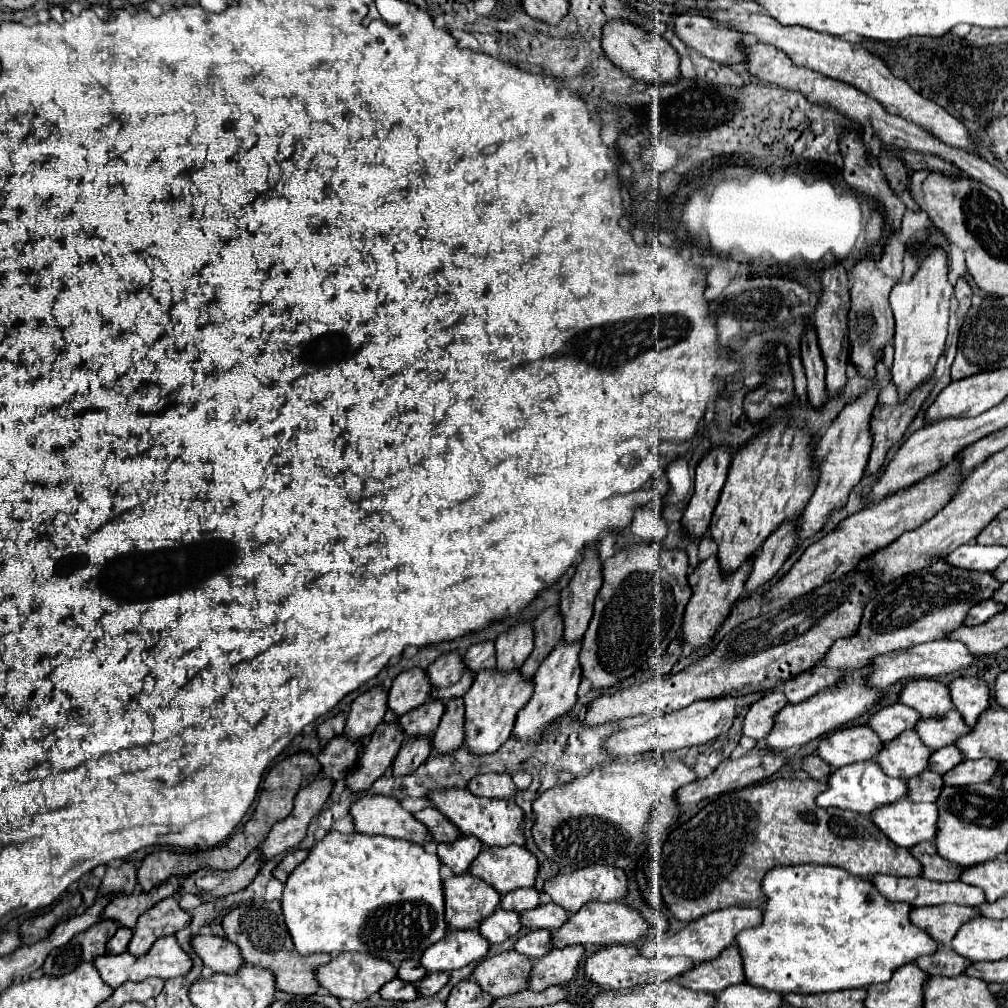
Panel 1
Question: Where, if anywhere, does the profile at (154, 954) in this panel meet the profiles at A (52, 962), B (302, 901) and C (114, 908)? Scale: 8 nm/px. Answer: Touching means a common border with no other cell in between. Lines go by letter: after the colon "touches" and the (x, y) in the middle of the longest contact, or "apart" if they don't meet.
A: touches (97, 956)
B: apart
C: apart

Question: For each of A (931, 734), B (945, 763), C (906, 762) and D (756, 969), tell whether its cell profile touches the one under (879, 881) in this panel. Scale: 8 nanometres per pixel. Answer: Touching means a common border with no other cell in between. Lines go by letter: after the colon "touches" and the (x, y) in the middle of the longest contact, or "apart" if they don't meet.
A: apart
B: apart
C: apart
D: touches (885, 896)

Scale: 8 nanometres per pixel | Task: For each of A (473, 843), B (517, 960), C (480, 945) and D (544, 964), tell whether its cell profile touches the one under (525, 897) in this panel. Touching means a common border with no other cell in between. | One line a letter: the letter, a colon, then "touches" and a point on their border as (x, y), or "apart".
A: apart
B: apart
C: apart
D: apart

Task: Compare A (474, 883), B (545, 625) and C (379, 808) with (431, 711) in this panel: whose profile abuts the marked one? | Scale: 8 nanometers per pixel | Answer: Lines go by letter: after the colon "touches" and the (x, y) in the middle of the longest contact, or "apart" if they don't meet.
A: apart
B: apart
C: apart

